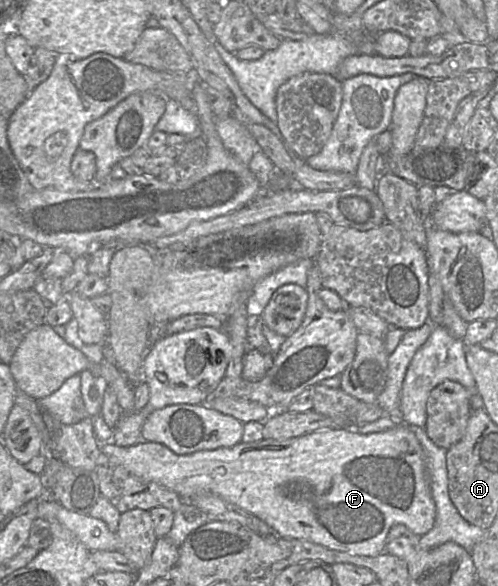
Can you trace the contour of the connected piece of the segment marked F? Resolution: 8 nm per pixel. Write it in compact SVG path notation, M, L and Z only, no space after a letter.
M400 424L384 432L361 435L354 429L324 429L285 440L262 439L257 442L240 442L231 447L202 450L187 455L178 455L168 447L140 440L131 446L118 446L113 441L100 443L100 451L113 463L123 466L130 474L145 481L155 482L177 493L181 499L190 499L202 493L212 493L226 503L237 506L266 523L281 538L294 538L313 542L326 548L357 556L376 557L385 552L386 537L392 526L403 524L414 536L428 533L435 523L436 506L432 498L429 478L422 447L407 424Z

